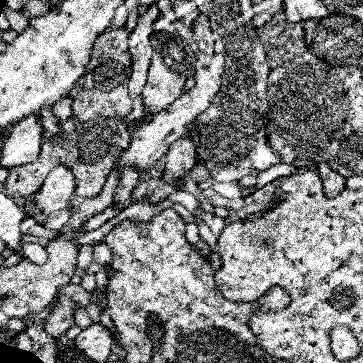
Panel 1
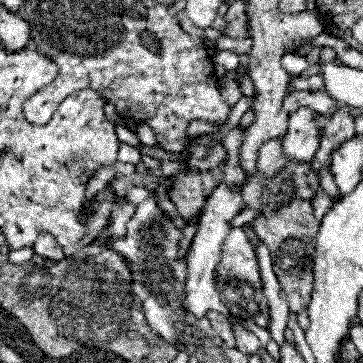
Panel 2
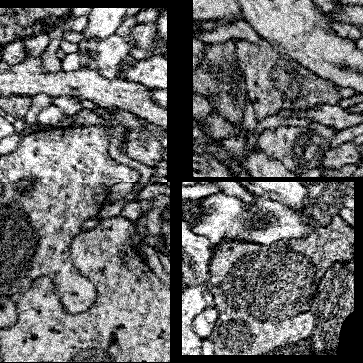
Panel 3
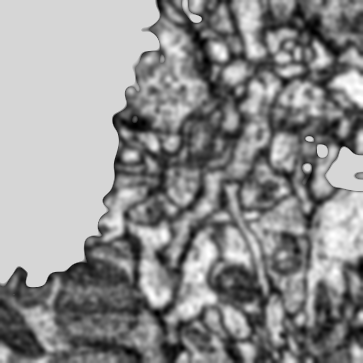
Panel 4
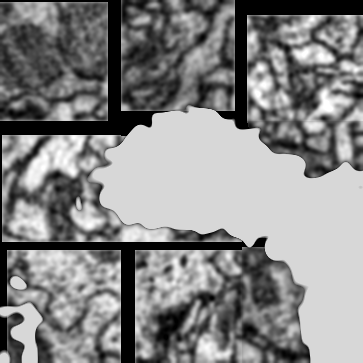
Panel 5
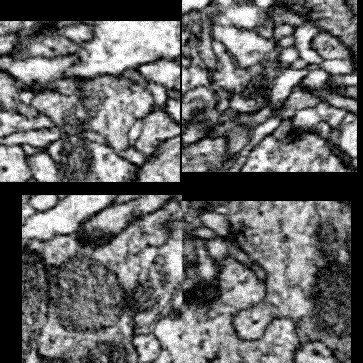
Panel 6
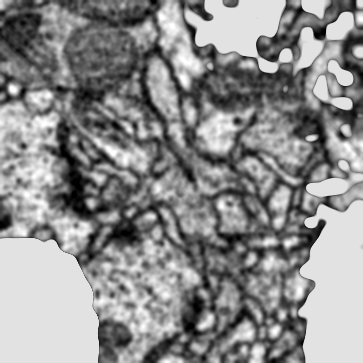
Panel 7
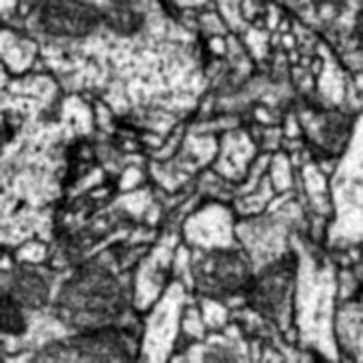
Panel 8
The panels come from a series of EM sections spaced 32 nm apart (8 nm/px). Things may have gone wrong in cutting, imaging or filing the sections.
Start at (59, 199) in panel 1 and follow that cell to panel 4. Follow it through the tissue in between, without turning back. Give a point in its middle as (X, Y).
(282, 156)

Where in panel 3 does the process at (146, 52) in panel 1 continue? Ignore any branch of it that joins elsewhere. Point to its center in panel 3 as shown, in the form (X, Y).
(336, 116)

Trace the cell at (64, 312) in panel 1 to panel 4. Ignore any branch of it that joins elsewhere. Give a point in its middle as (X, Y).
(221, 20)

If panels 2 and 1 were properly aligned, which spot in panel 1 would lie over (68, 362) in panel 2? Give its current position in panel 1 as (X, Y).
(350, 60)

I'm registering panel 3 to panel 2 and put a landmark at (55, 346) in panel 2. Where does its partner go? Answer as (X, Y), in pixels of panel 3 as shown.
(304, 324)

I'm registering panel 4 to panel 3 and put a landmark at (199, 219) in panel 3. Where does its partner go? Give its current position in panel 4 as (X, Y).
(137, 218)

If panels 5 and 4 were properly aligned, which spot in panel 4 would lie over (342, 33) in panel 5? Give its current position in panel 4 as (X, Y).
(265, 190)

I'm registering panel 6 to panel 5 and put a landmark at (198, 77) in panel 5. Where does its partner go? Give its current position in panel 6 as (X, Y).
(163, 163)

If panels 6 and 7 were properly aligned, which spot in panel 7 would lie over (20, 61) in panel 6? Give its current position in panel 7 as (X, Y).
(341, 50)

